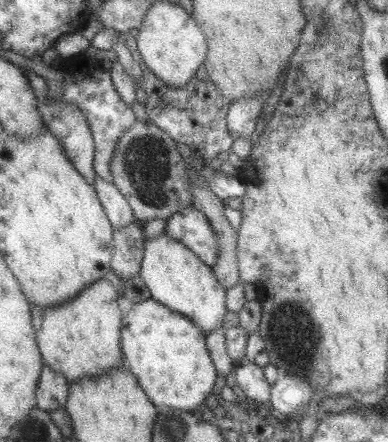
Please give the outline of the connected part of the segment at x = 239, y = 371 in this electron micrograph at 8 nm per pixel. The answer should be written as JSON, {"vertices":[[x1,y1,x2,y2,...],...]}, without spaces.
{"vertices":[[243,357,234,361,234,376,245,395,245,405,270,400,270,385,265,381,261,367]]}

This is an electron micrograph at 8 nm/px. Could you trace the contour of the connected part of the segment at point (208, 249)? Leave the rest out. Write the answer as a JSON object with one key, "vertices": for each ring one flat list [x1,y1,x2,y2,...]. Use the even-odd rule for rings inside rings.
{"vertices":[[193,206,183,207,171,215,163,233,173,241,181,242,207,266,213,266,220,256,218,234,214,232,206,216]]}

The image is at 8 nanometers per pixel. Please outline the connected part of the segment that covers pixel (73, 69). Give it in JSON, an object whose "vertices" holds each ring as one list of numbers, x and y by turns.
{"vertices":[[85,52,62,59,62,62,60,59,52,67,62,72,63,88,57,94,57,97,51,98,47,96,47,99,51,99,51,103,59,101,61,106,67,106,67,103,69,103,69,105,75,105,75,109,81,109,81,113,85,115,85,121,89,125,93,147,95,147,95,150,93,150,95,176,113,183,111,172,109,172,109,163,111,162,111,157,113,157,117,139,121,138,121,134,125,133,125,130,129,129,136,119,133,114,133,108,121,101,121,97,113,88,109,71,105,71,99,61,87,58]]}

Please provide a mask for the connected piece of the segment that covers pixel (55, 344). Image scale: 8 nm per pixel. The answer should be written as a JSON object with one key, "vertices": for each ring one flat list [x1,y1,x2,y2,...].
{"vertices":[[104,279,79,291,69,301,51,307,30,305,31,324,42,363,63,374,67,382,103,375,124,364,120,350,119,292]]}

